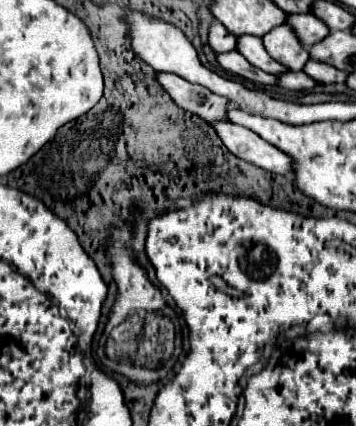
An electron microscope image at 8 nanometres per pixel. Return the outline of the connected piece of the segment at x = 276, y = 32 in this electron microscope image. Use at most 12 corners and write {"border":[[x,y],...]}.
{"border":[[287,24],[263,36],[273,60],[303,70],[309,52]]}

